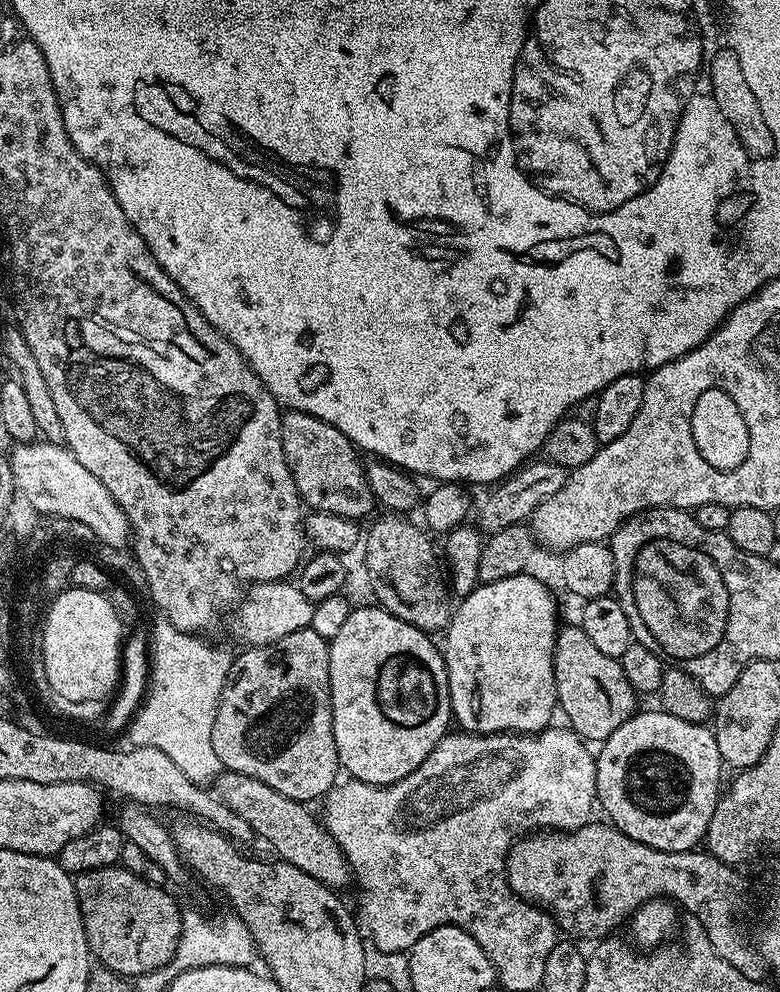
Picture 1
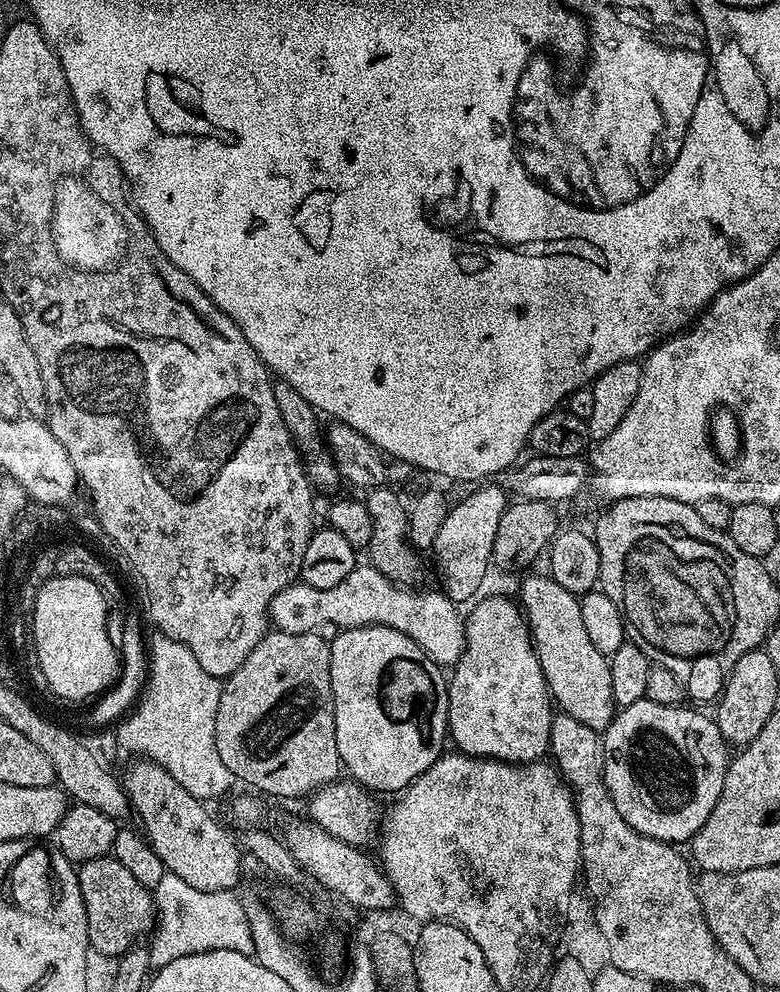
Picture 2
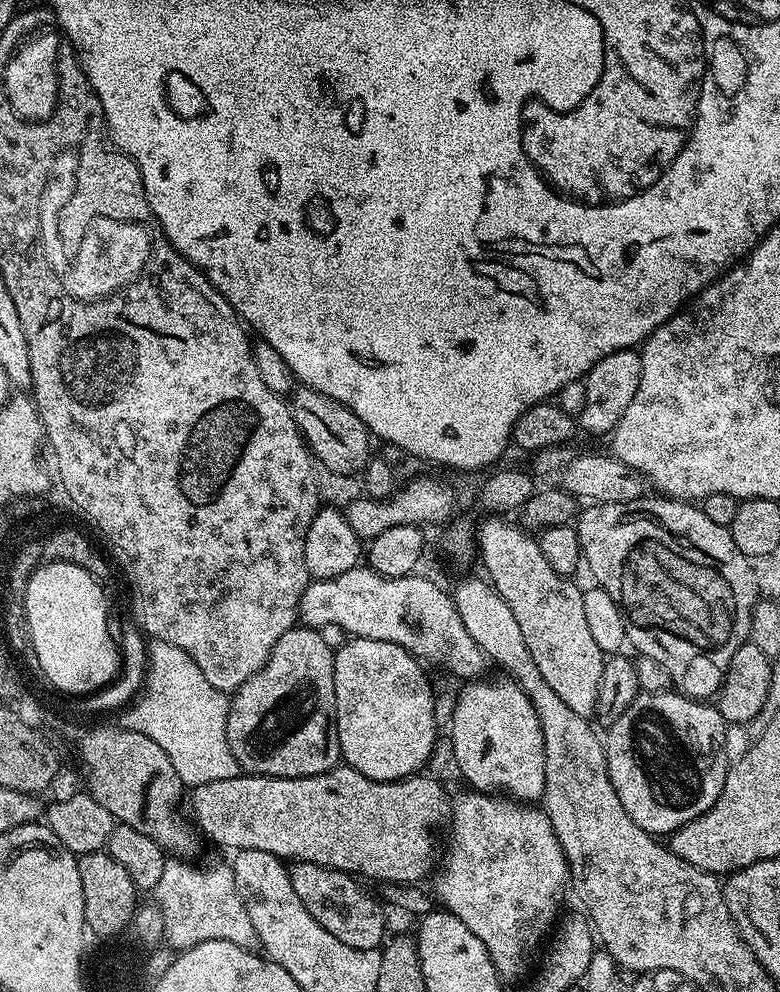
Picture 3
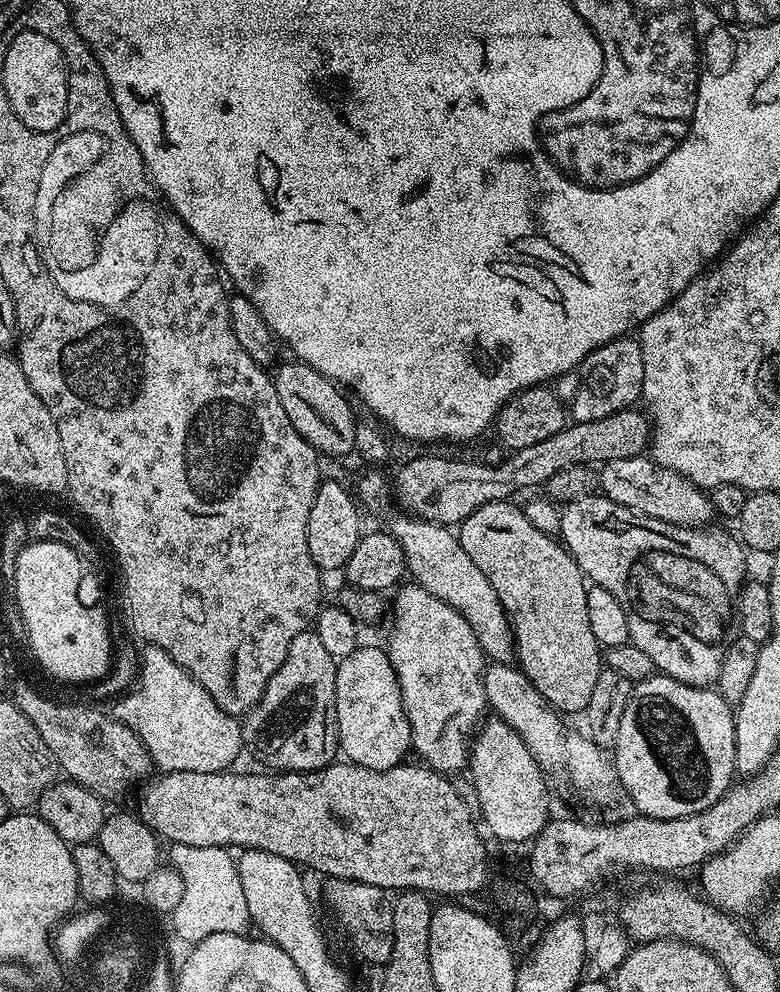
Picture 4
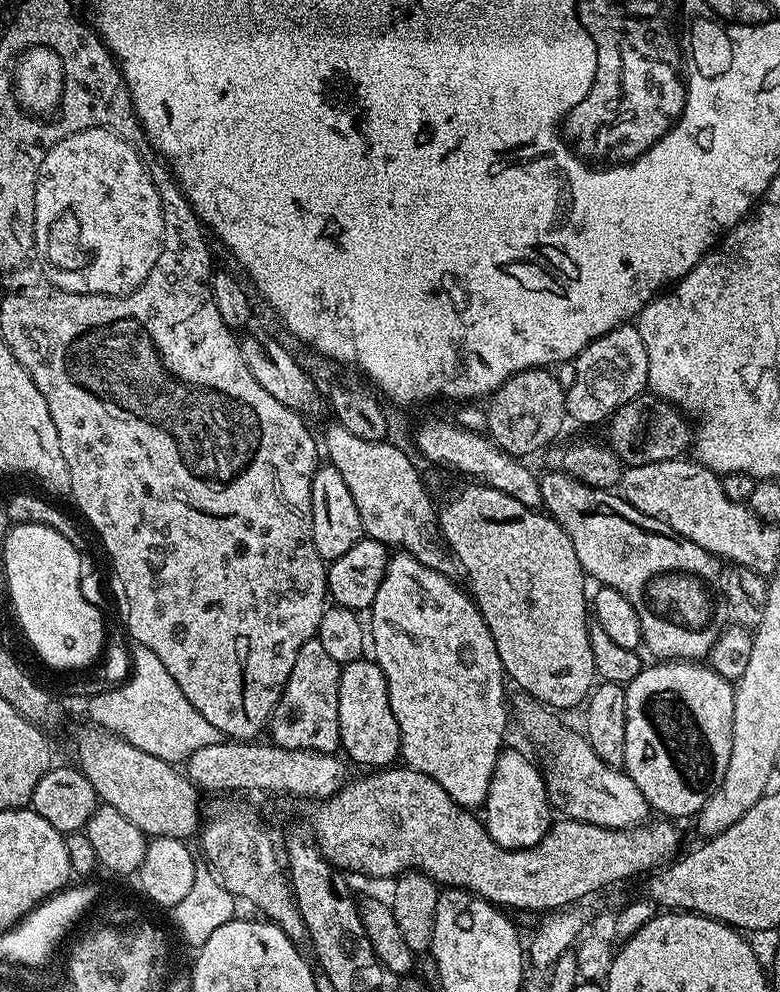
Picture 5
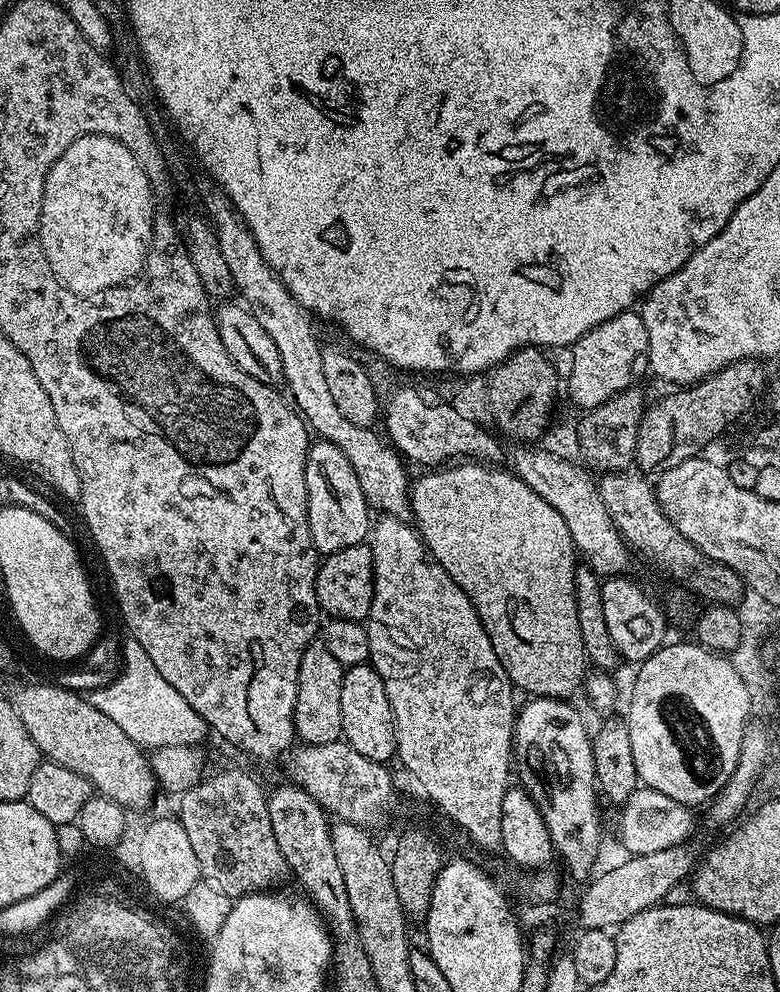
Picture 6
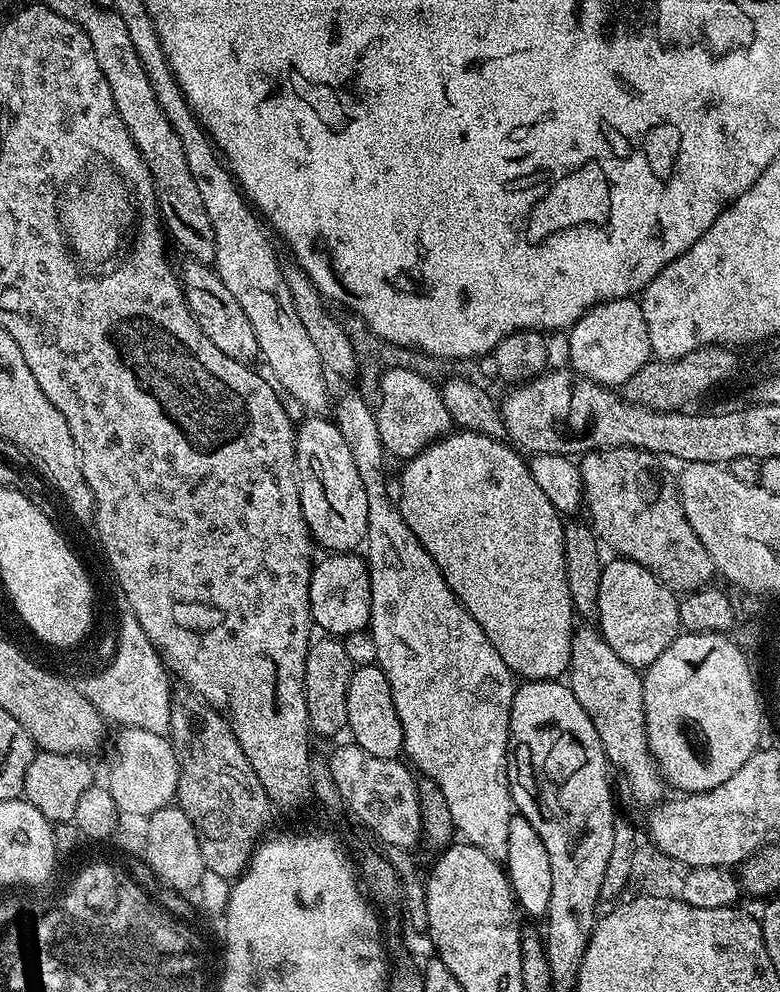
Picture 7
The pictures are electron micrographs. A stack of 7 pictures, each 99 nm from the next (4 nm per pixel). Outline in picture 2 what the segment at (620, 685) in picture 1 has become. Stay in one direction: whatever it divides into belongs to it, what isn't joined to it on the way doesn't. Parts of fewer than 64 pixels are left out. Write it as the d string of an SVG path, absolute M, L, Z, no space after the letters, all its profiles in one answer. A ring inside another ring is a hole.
M551 575L528 576L520 584L520 596L518 603L528 621L530 635L536 646L538 662L542 666L542 674L548 683L548 691L551 692L555 707L561 713L570 718L578 718L582 726L590 726L595 732L603 733L610 726L612 717L618 711L618 705L614 698L614 690L610 686L609 657L601 654L590 642L586 629L582 627L582 610L577 593L566 590L554 582Z

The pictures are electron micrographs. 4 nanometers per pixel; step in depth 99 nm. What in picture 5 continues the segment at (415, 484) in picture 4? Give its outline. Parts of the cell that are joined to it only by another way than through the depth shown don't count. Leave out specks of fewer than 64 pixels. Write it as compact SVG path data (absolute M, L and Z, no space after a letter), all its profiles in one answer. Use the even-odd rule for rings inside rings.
M655 394L635 396L607 421L607 443L625 465L679 460L691 449L694 435L689 417L676 405Z

